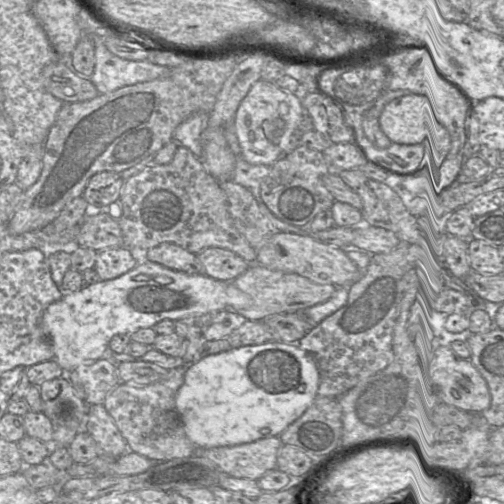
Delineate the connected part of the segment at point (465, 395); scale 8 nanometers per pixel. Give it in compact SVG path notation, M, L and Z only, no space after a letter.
M438 346L427 365L427 376L440 401L468 413L482 413L489 408L491 396L485 379L469 360L455 356L449 346Z

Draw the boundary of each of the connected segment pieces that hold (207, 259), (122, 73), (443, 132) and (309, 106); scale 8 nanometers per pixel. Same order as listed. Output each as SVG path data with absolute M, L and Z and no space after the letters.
M211 247L197 253L202 274L221 281L232 281L243 274L250 264L236 253L219 247Z
M85 36L92 37L95 42L95 69L90 78L91 82L95 85L100 94L106 94L113 92L121 87L130 86L142 82L149 82L152 80L168 77L172 71L172 68L167 66L161 66L153 64L147 61L131 61L125 60L112 54L105 46L105 37L100 36Z
M409 94L393 99L383 108L379 117L379 124L382 131L393 143L420 144L426 140L433 155L429 156L428 162L431 168L442 167L445 163L451 149L452 137L449 131L436 119L427 97Z
M317 91L301 97L305 112L312 117L314 130L323 134L332 144L349 143L354 141L354 131L344 120L343 112L330 97Z

